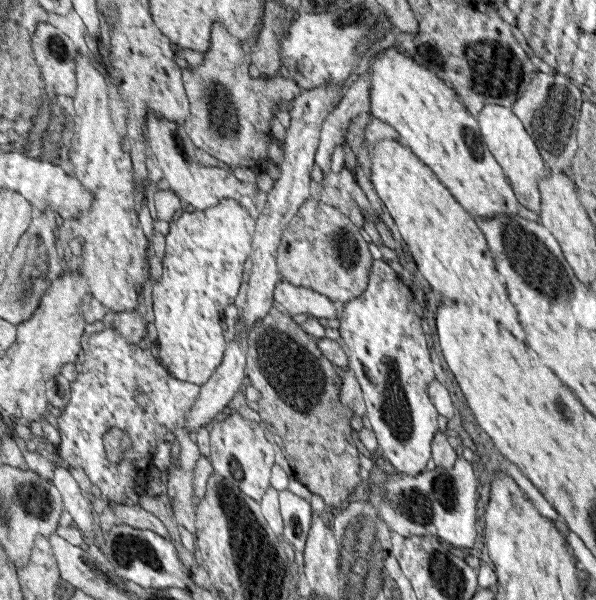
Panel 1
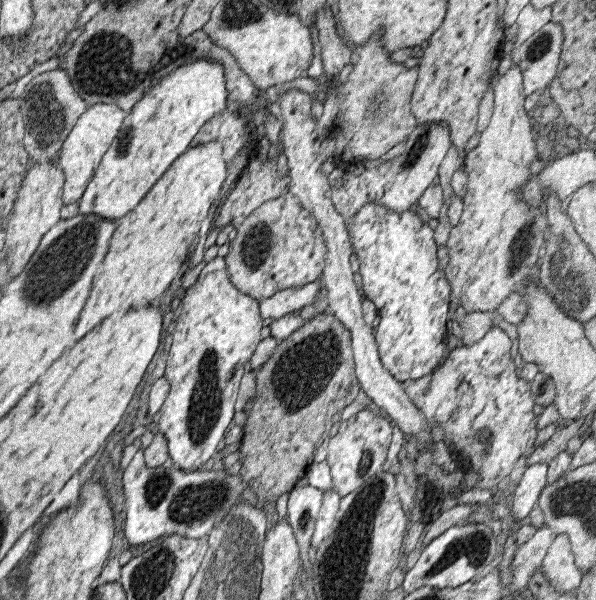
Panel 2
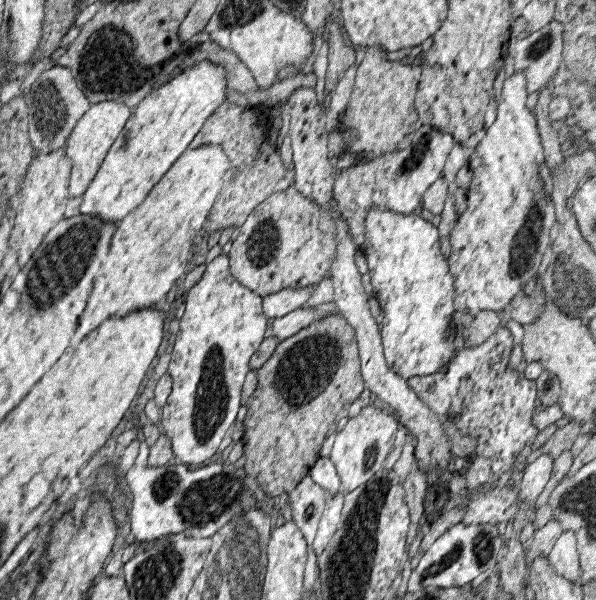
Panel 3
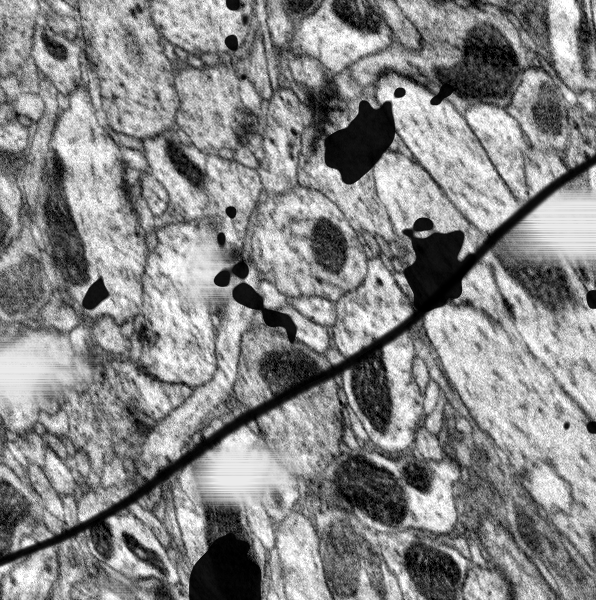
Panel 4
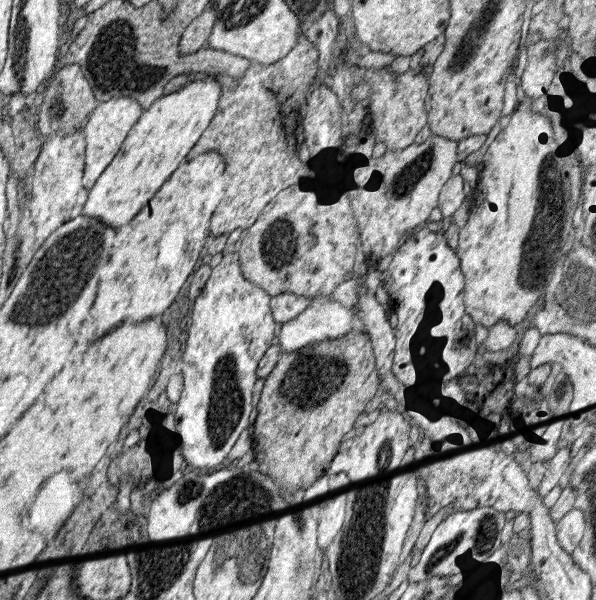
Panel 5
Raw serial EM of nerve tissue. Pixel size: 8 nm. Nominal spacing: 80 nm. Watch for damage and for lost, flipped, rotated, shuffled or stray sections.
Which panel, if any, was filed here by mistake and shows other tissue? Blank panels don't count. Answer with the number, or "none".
none

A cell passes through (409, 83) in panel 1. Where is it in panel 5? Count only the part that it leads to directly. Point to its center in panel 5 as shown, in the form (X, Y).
(167, 127)

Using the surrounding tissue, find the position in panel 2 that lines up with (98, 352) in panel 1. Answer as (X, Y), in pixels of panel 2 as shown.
(497, 352)

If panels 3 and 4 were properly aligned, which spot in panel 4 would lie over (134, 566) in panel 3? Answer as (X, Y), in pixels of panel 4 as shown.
(459, 563)

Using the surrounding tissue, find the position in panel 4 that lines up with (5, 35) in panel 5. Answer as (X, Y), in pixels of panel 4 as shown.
(594, 37)

